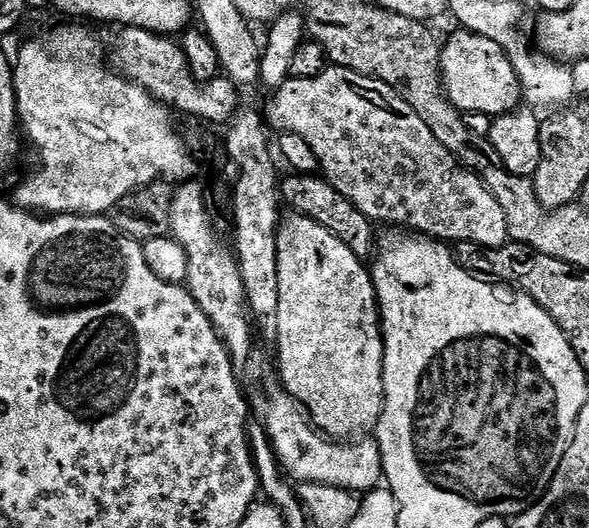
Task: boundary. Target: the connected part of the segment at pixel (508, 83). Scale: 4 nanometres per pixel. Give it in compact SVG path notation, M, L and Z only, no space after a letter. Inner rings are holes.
M455 30L442 45L439 54L439 69L443 79L443 89L460 112L485 114L489 117L504 116L520 107L524 99L523 86L513 70L511 59L497 42L481 34L466 30Z

